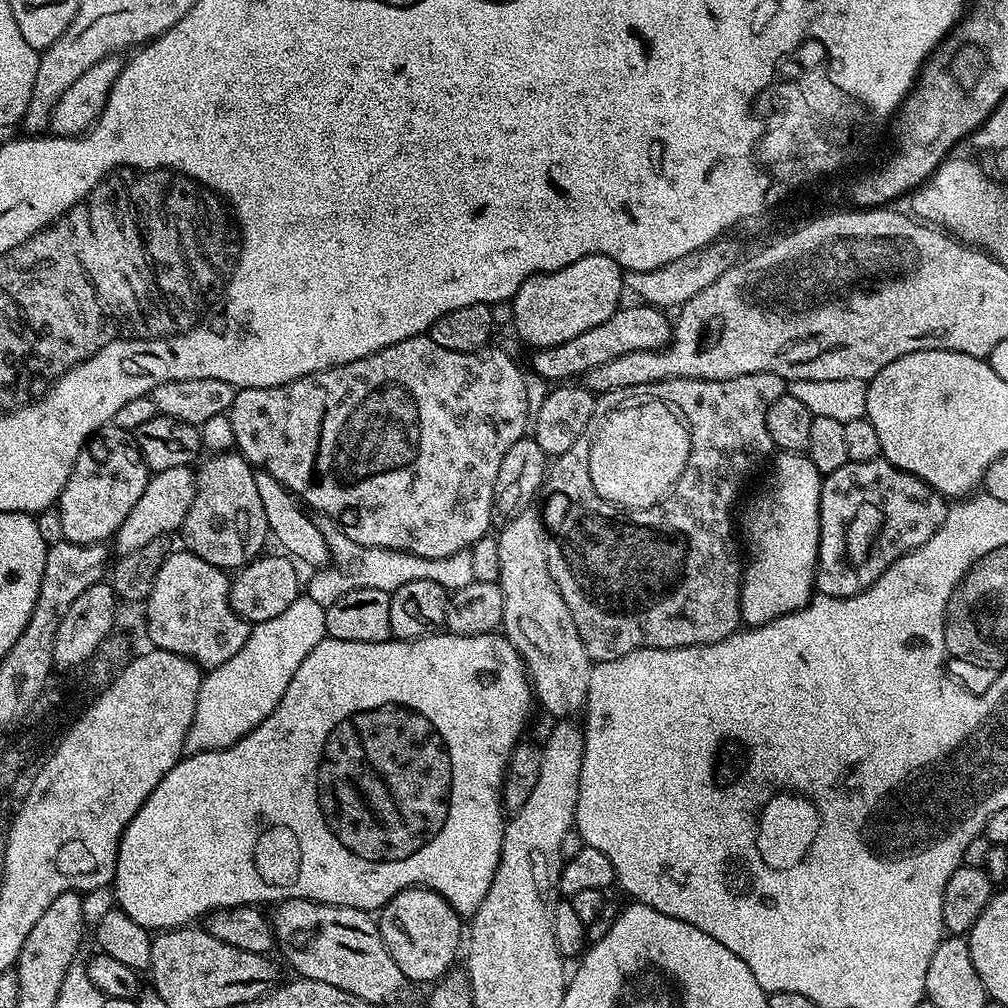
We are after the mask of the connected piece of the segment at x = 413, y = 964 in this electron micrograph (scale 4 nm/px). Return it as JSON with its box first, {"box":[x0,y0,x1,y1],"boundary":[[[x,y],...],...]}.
{"box":[378,888,462,982],"boundary":[[[429,888],[402,890],[389,904],[385,904],[383,908],[379,909],[378,920],[386,948],[408,982],[438,979],[455,962],[456,951],[459,948],[461,951],[462,928],[460,932],[460,924],[462,924],[462,918],[453,910],[450,902],[446,902],[446,898],[442,898],[442,894],[438,894]]]}

